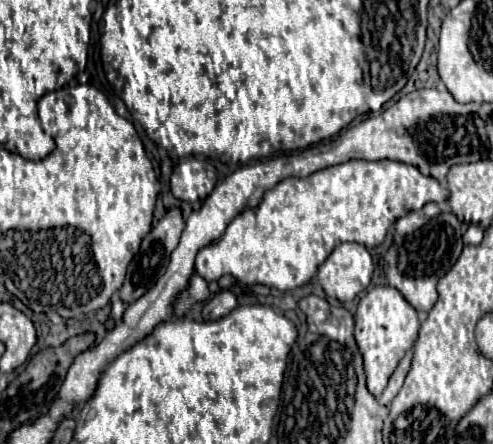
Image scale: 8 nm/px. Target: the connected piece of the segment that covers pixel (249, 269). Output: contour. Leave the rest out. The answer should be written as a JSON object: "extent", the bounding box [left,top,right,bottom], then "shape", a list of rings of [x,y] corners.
{"extent":[196,160,449,290],"shape":[[[348,160],[310,174],[308,178],[286,178],[264,194],[262,204],[256,210],[244,210],[230,222],[224,236],[196,256],[196,272],[214,282],[222,276],[232,276],[240,284],[264,284],[278,290],[294,290],[312,280],[318,266],[330,256],[330,252],[342,242],[358,242],[366,248],[374,248],[384,242],[388,228],[410,211],[420,210],[426,202],[444,202],[449,192],[438,180],[420,174],[418,168],[394,162],[394,160]]]}

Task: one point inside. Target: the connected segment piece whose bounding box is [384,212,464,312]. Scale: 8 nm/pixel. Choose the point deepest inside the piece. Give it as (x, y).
(414, 265)

